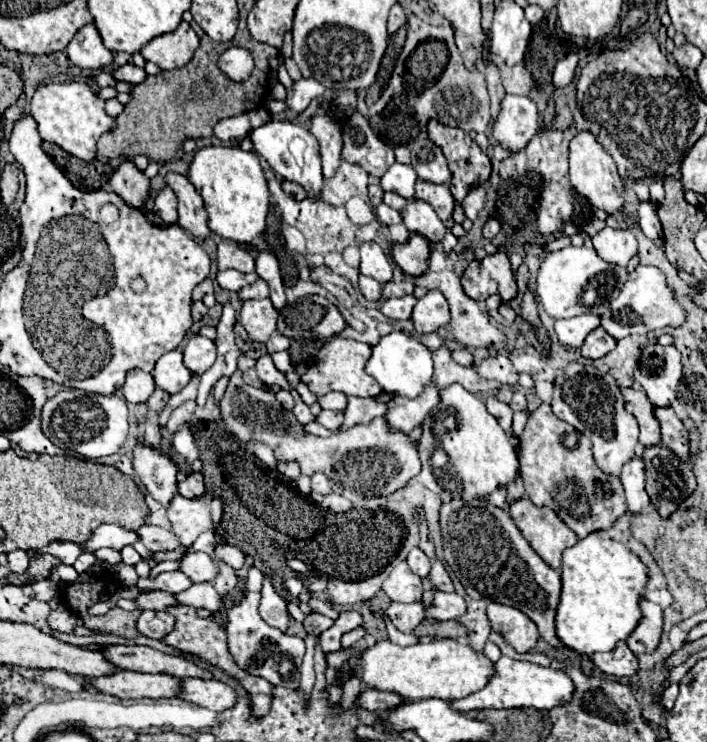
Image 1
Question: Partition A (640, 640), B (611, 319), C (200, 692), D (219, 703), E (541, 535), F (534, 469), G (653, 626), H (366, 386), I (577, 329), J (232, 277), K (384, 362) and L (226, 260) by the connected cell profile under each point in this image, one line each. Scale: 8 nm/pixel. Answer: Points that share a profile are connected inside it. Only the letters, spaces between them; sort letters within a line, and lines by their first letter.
A G
B
C D
E
F
H
I
J
K
L

